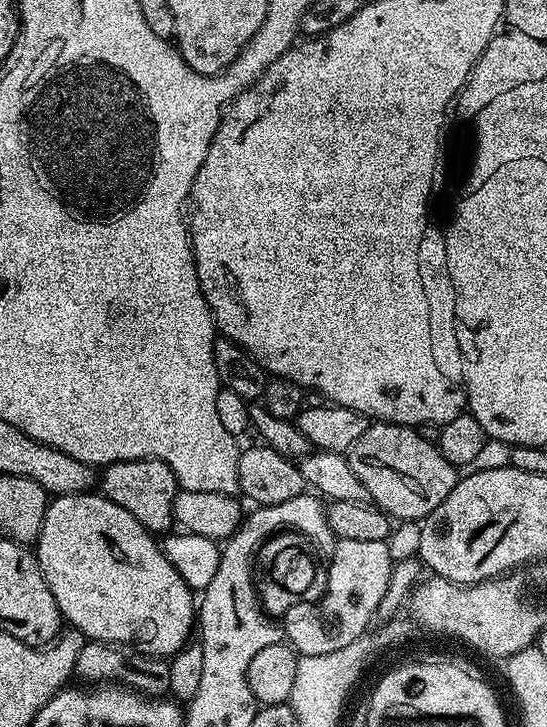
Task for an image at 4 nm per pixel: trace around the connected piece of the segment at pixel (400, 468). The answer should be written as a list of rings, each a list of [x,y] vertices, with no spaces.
[[[369,423],[366,434],[362,434],[358,442],[354,442],[354,446],[346,455],[354,474],[358,474],[359,480],[366,485],[366,490],[370,490],[372,503],[400,522],[423,521],[434,509],[442,506],[442,498],[446,498],[446,494],[454,490],[458,479],[457,465],[446,462],[437,445],[422,438],[415,427],[407,424]]]

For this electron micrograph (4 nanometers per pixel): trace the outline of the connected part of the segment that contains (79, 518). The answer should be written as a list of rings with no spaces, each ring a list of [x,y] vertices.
[[[92,490],[49,499],[40,537],[34,541],[34,551],[36,561],[40,563],[42,574],[50,586],[50,594],[54,594],[54,602],[58,602],[61,617],[71,627],[78,629],[89,641],[116,646],[131,646],[135,651],[144,653],[145,656],[159,656],[161,658],[175,656],[176,653],[183,650],[185,644],[189,643],[191,636],[188,635],[191,632],[193,635],[194,625],[198,620],[198,604],[194,599],[194,590],[183,580],[182,574],[167,560],[167,556],[158,543],[157,537],[153,533],[147,532],[142,526],[142,522],[138,522],[138,518],[134,518],[134,514],[130,514],[130,510],[122,510],[122,506],[110,502],[103,494],[97,494]]]

